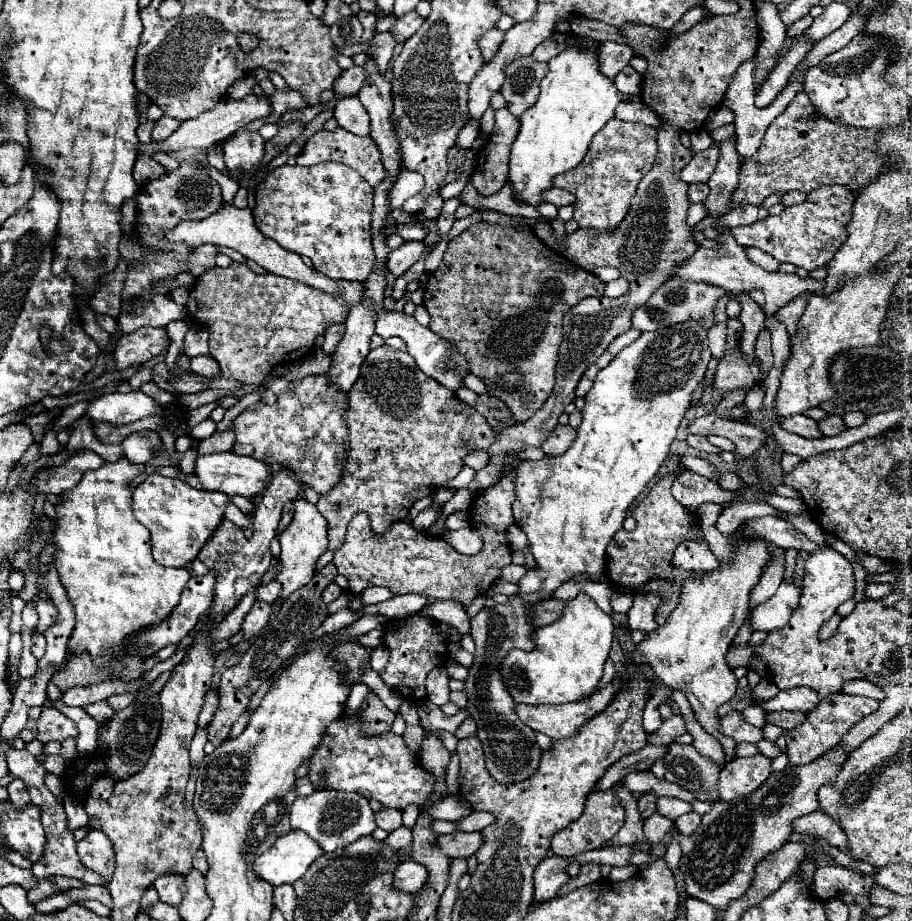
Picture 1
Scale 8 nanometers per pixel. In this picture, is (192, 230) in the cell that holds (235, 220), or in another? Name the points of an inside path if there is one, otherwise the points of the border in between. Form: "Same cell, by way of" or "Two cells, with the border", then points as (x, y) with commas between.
Same cell, by way of (214, 229)

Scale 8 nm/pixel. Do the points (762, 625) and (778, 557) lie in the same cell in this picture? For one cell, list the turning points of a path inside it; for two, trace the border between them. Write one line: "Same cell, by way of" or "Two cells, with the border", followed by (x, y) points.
Two cells, with the border (751, 609), (770, 599), (784, 581)

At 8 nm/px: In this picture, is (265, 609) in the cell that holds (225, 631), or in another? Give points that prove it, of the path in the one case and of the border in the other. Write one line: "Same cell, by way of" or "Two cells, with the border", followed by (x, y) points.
Two cells, with the border (241, 630), (241, 625), (243, 624), (244, 618), (249, 614), (249, 611), (251, 610), (251, 607), (253, 606), (253, 603), (255, 603), (256, 600)

